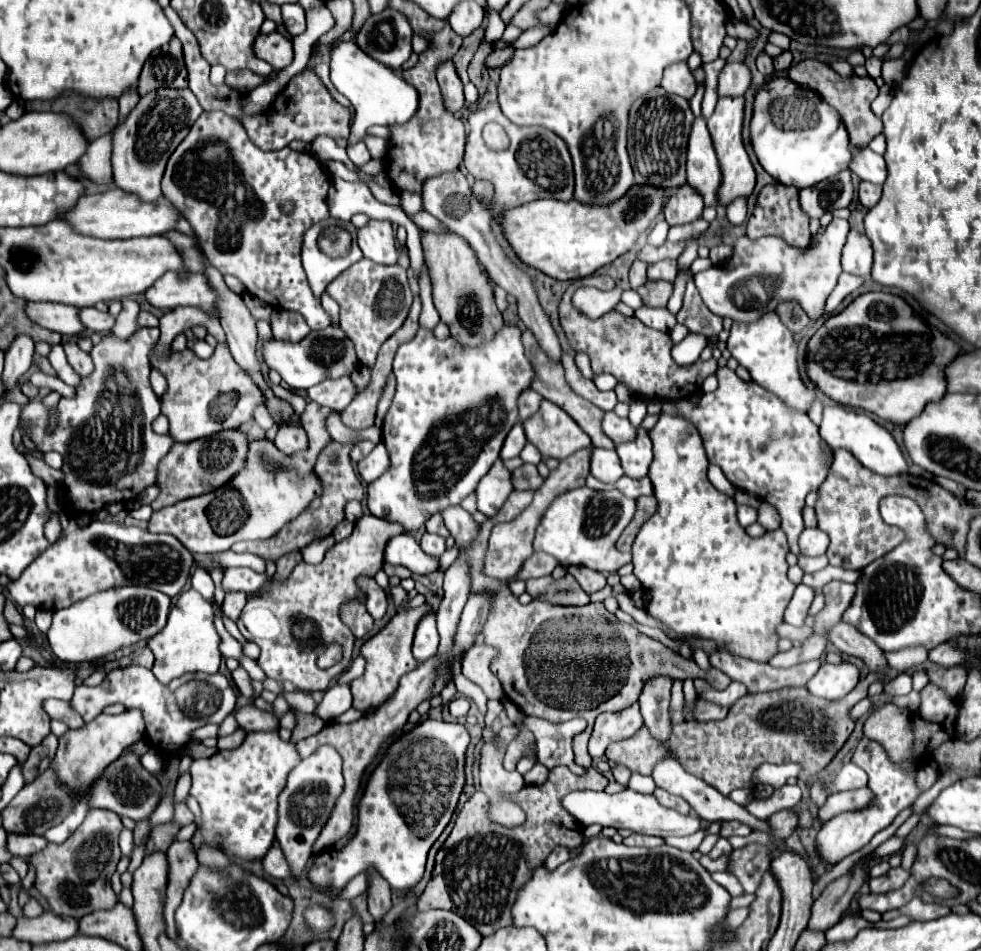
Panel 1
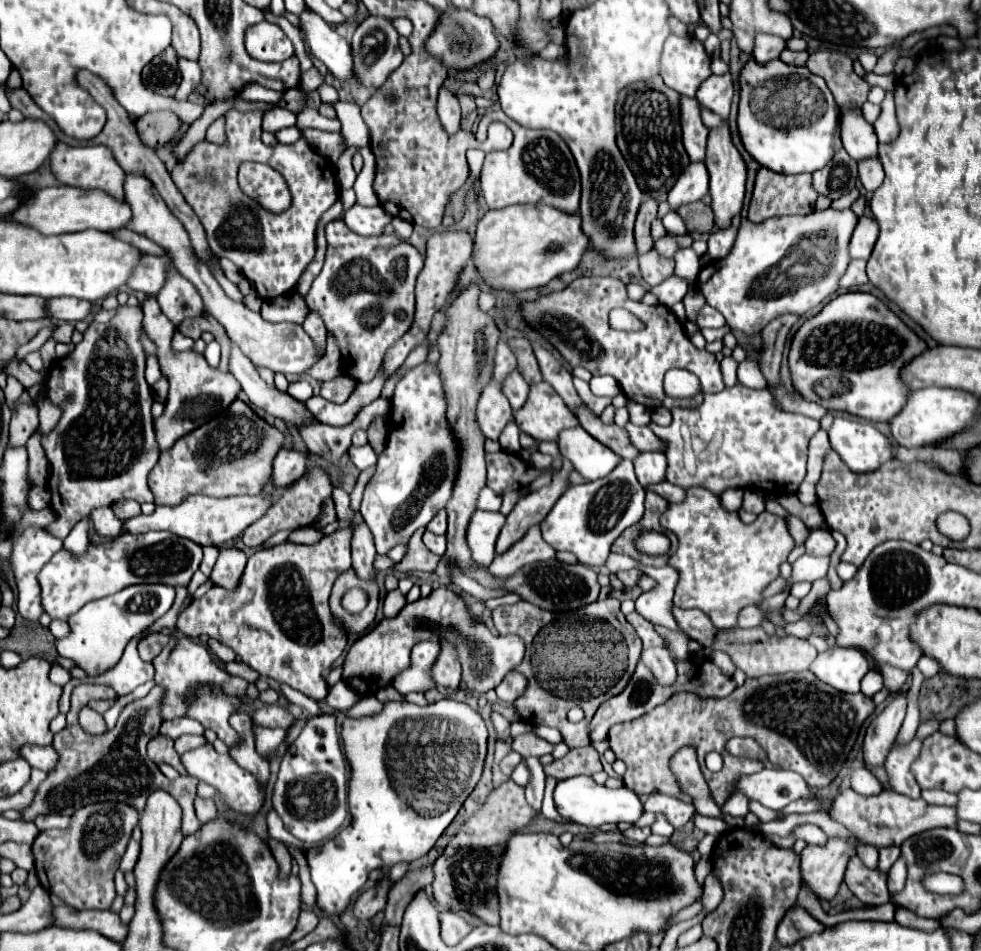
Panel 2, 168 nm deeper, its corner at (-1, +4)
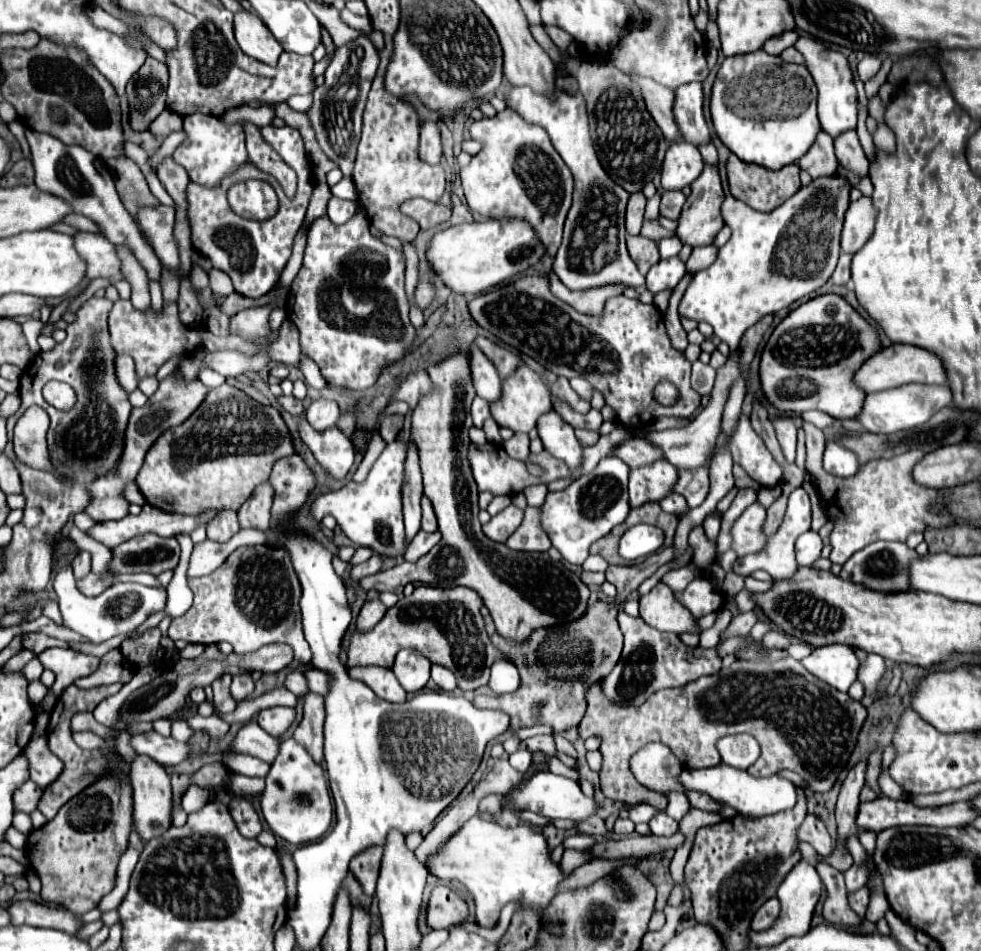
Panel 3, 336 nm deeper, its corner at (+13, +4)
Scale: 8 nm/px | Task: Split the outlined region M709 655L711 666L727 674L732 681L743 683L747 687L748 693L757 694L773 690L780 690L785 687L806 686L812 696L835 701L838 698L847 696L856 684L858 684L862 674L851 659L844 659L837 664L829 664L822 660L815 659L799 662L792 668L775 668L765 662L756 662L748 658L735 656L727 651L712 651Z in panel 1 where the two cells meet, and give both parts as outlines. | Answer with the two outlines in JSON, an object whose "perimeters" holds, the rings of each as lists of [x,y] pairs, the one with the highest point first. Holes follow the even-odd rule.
{"perimeters":[[[[712,651],[709,655],[711,666],[727,674],[732,681],[743,683],[748,693],[757,694],[785,687],[806,686],[822,660],[799,662],[792,668],[775,668],[765,662],[735,656],[727,651]]],[[[851,659],[837,664],[821,661],[819,671],[806,682],[806,687],[812,696],[835,701],[855,688],[862,676],[859,671]]]]}

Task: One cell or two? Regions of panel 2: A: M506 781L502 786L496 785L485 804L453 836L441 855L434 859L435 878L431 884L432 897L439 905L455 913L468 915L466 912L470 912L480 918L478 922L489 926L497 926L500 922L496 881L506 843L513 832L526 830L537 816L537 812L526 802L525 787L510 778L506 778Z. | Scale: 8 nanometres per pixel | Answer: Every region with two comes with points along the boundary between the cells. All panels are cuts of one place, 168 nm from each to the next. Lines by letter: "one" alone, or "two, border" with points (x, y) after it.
A: one

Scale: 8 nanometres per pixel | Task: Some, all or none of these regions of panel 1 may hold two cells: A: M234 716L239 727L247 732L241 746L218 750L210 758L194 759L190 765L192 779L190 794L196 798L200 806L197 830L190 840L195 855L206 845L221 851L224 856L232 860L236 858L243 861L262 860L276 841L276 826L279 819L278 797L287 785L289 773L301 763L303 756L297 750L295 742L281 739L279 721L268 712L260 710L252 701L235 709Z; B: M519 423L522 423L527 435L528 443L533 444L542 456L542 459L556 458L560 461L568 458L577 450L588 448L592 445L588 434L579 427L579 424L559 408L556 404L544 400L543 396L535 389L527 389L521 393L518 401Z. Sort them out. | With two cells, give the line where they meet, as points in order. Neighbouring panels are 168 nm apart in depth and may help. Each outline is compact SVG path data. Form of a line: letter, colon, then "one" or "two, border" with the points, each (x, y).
A: two, border (277, 729), (255, 730), (247, 733)
B: two, border (543, 399), (537, 411), (522, 423)

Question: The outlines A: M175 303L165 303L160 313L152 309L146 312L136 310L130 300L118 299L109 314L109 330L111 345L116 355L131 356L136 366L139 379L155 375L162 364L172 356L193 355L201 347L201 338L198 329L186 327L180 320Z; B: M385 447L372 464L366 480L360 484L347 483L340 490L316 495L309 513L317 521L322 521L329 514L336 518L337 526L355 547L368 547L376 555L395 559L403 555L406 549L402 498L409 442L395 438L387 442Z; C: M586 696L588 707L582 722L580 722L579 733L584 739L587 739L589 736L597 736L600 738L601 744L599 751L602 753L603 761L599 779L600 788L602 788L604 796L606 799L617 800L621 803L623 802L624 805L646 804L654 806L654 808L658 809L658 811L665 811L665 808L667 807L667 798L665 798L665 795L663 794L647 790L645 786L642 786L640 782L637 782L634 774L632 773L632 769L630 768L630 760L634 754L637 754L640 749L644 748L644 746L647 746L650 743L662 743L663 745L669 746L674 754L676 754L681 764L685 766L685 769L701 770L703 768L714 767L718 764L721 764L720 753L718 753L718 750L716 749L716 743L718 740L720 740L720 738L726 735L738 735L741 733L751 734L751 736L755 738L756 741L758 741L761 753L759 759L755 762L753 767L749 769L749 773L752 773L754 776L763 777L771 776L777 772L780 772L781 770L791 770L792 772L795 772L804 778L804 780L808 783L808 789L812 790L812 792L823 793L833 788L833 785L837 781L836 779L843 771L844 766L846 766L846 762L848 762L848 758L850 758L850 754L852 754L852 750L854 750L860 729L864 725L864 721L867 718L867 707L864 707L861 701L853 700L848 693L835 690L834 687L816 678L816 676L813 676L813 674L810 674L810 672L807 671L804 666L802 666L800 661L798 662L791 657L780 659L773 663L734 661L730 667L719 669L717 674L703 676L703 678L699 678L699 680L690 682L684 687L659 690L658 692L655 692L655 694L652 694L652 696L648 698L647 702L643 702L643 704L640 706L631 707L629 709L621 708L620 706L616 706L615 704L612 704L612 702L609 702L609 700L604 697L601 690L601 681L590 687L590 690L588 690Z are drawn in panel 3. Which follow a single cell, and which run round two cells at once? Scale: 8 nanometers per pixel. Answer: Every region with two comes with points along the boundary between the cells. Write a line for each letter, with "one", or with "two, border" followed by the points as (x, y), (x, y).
A: one
B: one
C: one

